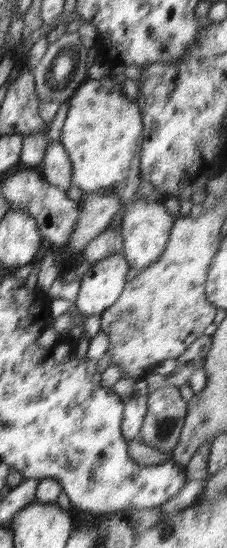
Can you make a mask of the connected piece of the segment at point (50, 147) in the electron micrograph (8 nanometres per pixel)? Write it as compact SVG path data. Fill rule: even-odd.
M60 141L50 142L47 145L40 167L41 174L47 182L60 188L63 192L67 193L67 189L73 186L72 165Z

